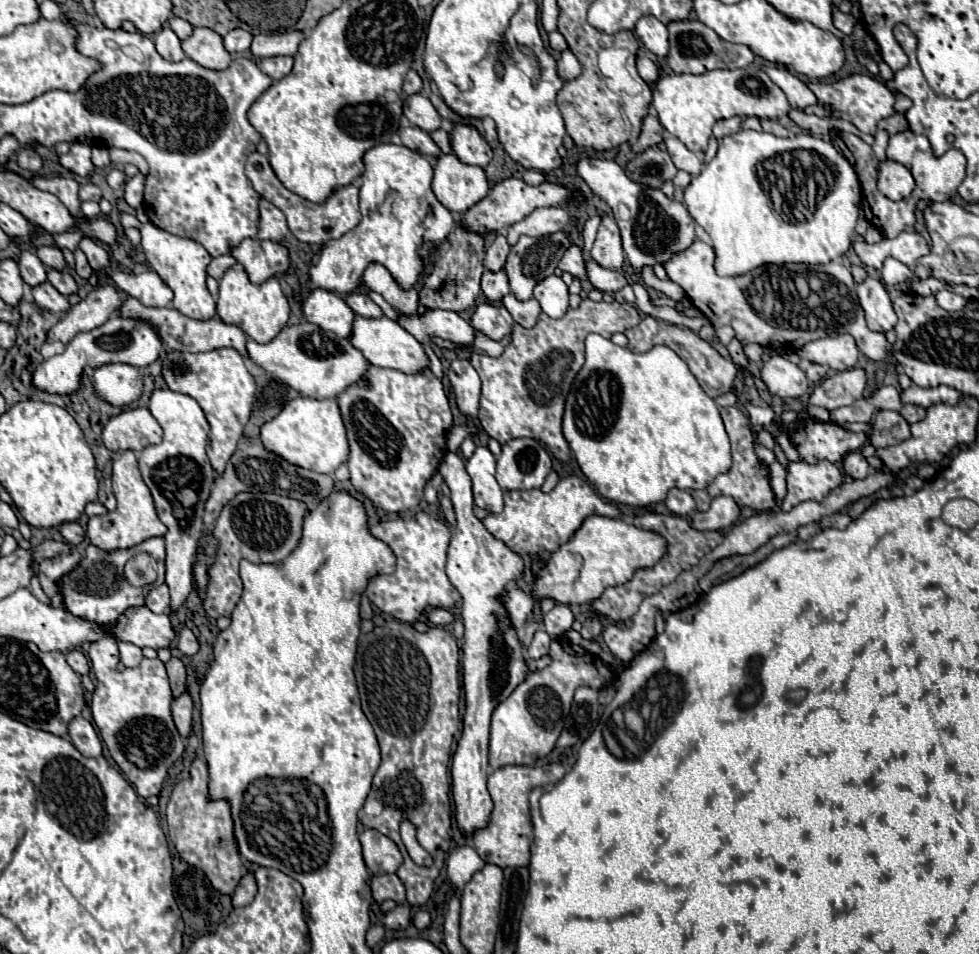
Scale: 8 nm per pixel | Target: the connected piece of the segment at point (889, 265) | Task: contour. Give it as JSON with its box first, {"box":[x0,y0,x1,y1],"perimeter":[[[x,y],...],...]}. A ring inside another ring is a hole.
{"box":[880,257,912,285],"perimeter":[[[888,257],[888,261],[884,261],[884,267],[880,273],[882,273],[882,281],[886,285],[898,285],[898,283],[912,279],[912,271],[904,263],[900,263],[892,257]]]}

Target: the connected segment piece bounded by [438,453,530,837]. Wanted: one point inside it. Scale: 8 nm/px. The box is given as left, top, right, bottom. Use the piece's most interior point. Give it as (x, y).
(480, 566)

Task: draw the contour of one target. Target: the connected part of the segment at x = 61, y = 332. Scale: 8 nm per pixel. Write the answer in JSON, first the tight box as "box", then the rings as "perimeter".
{"box":[48,285,128,343],"perimeter":[[[98,285],[94,287],[86,299],[82,299],[78,305],[74,305],[64,319],[60,319],[48,333],[48,341],[58,339],[62,343],[68,343],[76,333],[92,331],[100,327],[104,321],[108,321],[114,313],[120,311],[120,305],[128,299],[128,295],[122,289],[116,289],[112,285]]]}

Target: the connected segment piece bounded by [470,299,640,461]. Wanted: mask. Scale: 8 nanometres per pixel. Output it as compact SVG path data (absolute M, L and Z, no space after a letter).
M584 299L578 309L568 309L560 319L550 319L546 313L540 313L540 319L532 329L514 325L512 341L500 357L474 353L470 359L482 379L478 411L480 427L500 445L516 437L532 437L556 459L568 461L570 447L562 435L562 413L570 385L584 363L586 335L598 333L610 339L614 333L624 333L638 323L640 313L630 303L594 303Z

